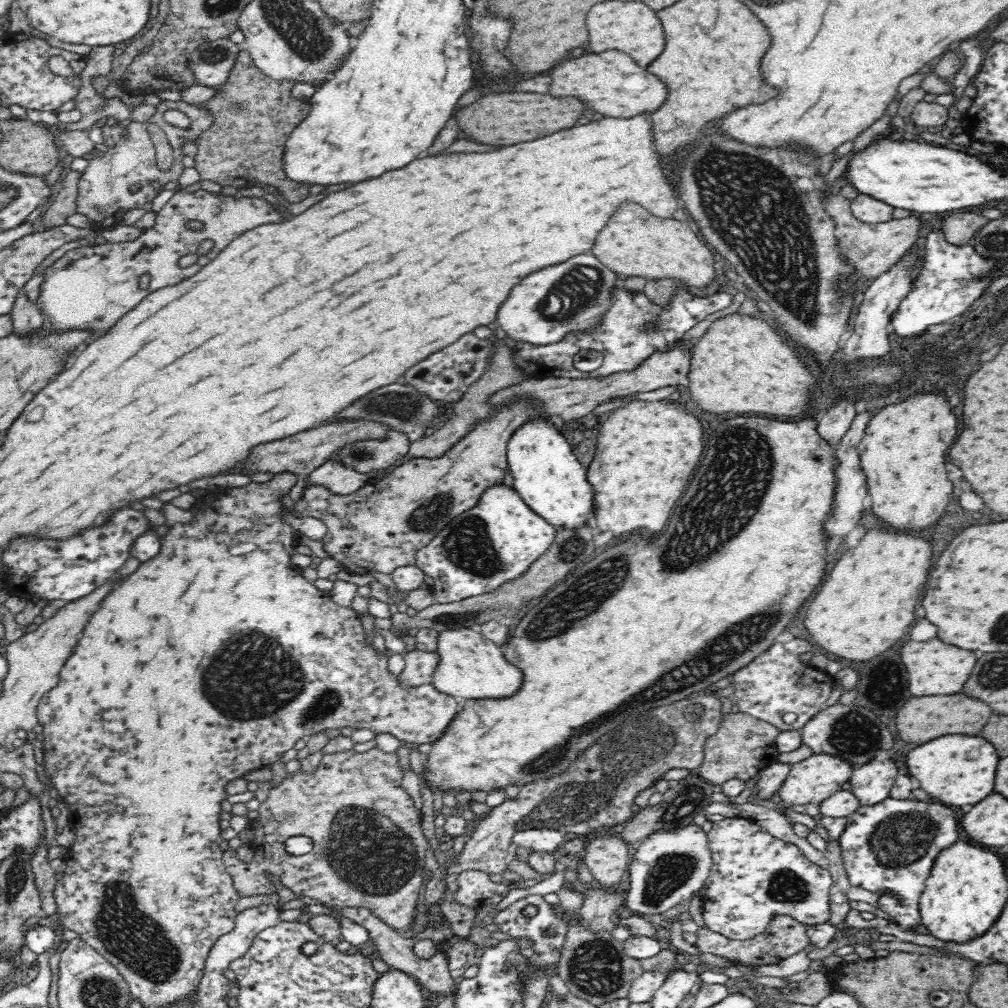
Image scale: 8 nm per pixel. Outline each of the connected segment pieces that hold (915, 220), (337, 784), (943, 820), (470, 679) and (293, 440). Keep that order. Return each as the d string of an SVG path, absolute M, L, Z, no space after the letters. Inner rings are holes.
M838 195L830 198L830 202L826 204L826 210L836 225L834 232L838 237L840 253L844 258L850 259L850 263L854 263L854 267L860 271L860 276L864 279L876 279L882 273L888 272L910 248L914 247L922 234L922 218L919 214L912 214L901 219L893 218L876 224L866 223L854 217L850 200L846 196Z
M374 748L367 753L356 753L354 750L348 750L348 752L338 752L338 754L328 754L328 756L322 756L320 766L316 768L314 774L302 774L299 772L293 779L285 779L279 786L274 787L269 792L267 801L263 802L258 809L260 816L257 819L260 826L256 826L255 838L251 843L251 849L254 850L254 861L251 864L244 864L240 860L234 857L234 852L230 849L223 854L225 868L227 873L233 878L233 886L238 890L240 897L253 896L254 894L266 894L269 895L276 890L268 883L266 876L268 874L276 875L280 877L282 884L288 887L294 895L304 895L310 897L316 902L319 902L322 907L327 908L332 914L317 914L310 917L306 924L312 929L316 937L322 939L324 943L328 945L337 946L343 944L343 935L341 932L342 922L339 915L343 915L345 909L351 907L363 907L370 910L375 916L381 917L383 922L392 929L395 929L399 933L410 935L411 930L416 922L415 913L417 912L417 903L419 895L422 894L426 882L426 876L423 873L425 868L424 856L428 852L429 844L428 839L422 833L421 824L421 811L414 805L414 800L410 797L410 794L400 785L402 780L402 773L400 773L400 767L398 766L398 757L395 753L384 753ZM290 836L310 836L314 840L314 848L310 854L304 854L304 856L292 856L284 850L284 841Z
M889 796L878 804L861 804L854 812L852 812L852 814L849 814L847 816L845 829L839 835L837 841L841 850L844 869L846 870L847 878L849 879L851 886L860 887L872 893L879 894L878 910L882 910L884 914L888 914L889 922L898 925L902 931L906 931L906 933L914 933L916 928L923 926L919 901L925 888L925 882L928 880L928 876L930 876L932 865L934 865L934 862L937 860L938 853L943 848L949 847L950 844L956 842L958 838L960 838L960 822L956 822L956 814L954 814L952 808L948 808L948 806L944 806L944 804L938 804L938 802L922 802L922 800L912 800L912 798L899 799Z
M477 628L444 630L438 634L440 665L436 668L432 686L444 694L463 700L504 700L512 698L524 684L522 670L506 659L501 645L488 640Z
M342 419L322 424L314 430L294 434L286 440L278 440L274 444L264 444L262 448L254 450L254 458L246 462L248 468L261 470L264 472L291 472L297 475L309 475L314 469L318 468L324 461L336 455L348 444L358 443L366 440L383 440L391 430L388 424L378 420L366 419Z

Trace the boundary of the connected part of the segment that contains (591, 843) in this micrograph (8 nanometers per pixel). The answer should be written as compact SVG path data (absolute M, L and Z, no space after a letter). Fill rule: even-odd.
M605 834L592 837L584 847L584 861L600 886L613 888L622 880L629 866L632 847L618 835Z

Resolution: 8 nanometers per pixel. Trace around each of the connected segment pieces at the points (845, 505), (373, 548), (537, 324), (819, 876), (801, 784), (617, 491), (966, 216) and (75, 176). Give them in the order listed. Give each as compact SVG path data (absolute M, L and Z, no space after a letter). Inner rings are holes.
M864 410L864 412L858 412L850 424L850 428L846 430L846 434L840 438L840 444L836 446L836 456L840 460L840 468L838 468L838 492L836 492L836 512L834 512L834 518L826 524L826 530L830 534L830 538L834 538L834 544L832 544L832 550L838 546L840 538L846 536L854 522L852 518L856 514L860 514L862 510L870 508L872 504L872 496L868 494L868 484L866 484L866 474L862 472L862 466L860 466L860 456L858 456L858 442L864 438L864 430L868 426L868 420L872 418L872 412L870 410Z
M521 401L520 403L511 404L508 409L503 409L500 413L492 413L490 418L485 418L475 424L474 429L470 430L470 432L462 438L461 442L457 446L454 446L454 448L452 448L445 456L438 459L409 457L404 463L402 463L402 465L396 467L392 472L389 472L387 475L385 474L383 477L368 480L368 483L362 486L362 488L358 488L357 491L351 492L350 494L336 494L320 483L310 483L303 488L300 498L293 500L294 506L292 506L292 511L302 517L316 518L326 525L326 534L319 540L322 542L322 548L328 557L338 562L341 568L349 573L365 574L365 572L380 572L380 574L392 574L394 570L401 566L415 565L416 552L418 552L418 550L422 550L424 546L430 544L438 532L447 527L452 520L455 520L458 516L467 512L466 510L478 506L482 494L484 494L488 488L498 486L498 484L503 484L504 476L506 476L506 473L509 470L509 465L507 463L509 440L512 438L512 434L514 434L520 426L526 424L527 421L532 419L532 410L534 410L534 407L532 407L530 401L525 401L524 403Z
M592 254L572 256L560 264L540 268L516 284L502 302L496 324L516 342L537 345L558 342L567 332L593 327L609 305L611 288L620 280Z
M725 817L723 820L715 822L708 833L709 847L712 851L713 868L711 869L709 879L706 880L704 884L704 896L700 897L701 902L704 904L703 918L706 922L706 927L713 932L718 932L730 940L749 940L762 934L764 928L769 926L770 919L774 916L792 916L794 919L798 920L801 924L806 924L810 926L829 923L831 918L831 909L829 906L829 895L830 888L832 887L832 877L830 877L830 872L822 870L820 866L812 864L806 856L796 847L794 844L782 841L774 837L770 832L766 831L764 827L758 825L750 819L745 817Z
M826 752L812 753L808 758L791 764L788 776L778 790L780 800L788 807L821 803L835 792L842 790L842 784L846 784L850 780L855 769L854 763L850 759Z
M670 398L632 400L612 411L608 420L597 426L594 438L596 454L587 468L587 477L596 492L596 526L616 536L630 532L652 534L666 528L674 504L702 460L702 422Z
M969 212L945 214L941 216L941 219L940 228L944 231L946 239L956 245L972 242L974 233L989 221L980 214Z
M65 171L62 190L44 214L44 226L47 226L48 229L66 224L66 220L77 213L76 200L78 200L78 186L82 174L83 172L79 171Z

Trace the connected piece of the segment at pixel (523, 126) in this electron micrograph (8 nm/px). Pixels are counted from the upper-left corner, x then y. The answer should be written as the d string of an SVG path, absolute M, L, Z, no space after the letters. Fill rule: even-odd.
M514 92L514 94L496 94L496 96L480 98L476 104L458 112L458 122L460 128L478 142L508 146L508 144L530 142L560 130L574 128L584 114L586 114L586 104L578 98L554 98L548 94ZM548 106L554 106L552 116L550 110L546 110Z

